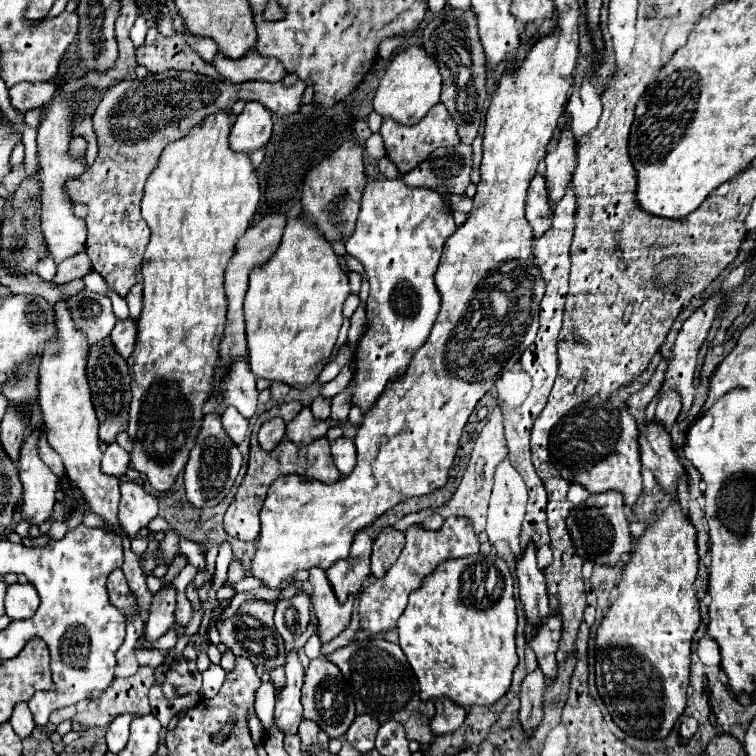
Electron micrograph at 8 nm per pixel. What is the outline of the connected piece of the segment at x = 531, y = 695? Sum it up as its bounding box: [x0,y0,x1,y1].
[519,668,545,736]

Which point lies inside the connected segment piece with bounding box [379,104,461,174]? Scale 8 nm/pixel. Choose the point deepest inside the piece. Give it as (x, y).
(407, 146)

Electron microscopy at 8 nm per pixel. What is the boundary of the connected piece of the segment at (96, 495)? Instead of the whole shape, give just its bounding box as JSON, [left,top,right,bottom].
[39,298,123,534]

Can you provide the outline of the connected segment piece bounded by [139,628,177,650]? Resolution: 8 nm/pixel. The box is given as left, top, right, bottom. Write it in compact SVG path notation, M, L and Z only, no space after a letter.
M171 628L165 636L161 636L157 642L148 643L143 640L143 635L140 637L141 648L155 648L155 650L171 650L177 642L177 632Z

